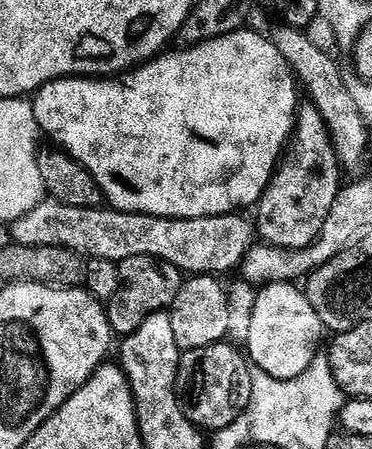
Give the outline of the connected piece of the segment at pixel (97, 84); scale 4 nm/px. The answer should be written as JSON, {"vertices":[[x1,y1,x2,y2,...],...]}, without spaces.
{"vertices":[[242,27,236,29,233,33,223,35,219,39,211,39,203,45,190,45,188,47,178,48,178,53,169,53,170,51,162,52,160,55,120,74,114,75,108,79,98,79,96,77,63,77,59,81,49,81,41,89,37,90,35,96,32,98,33,110,35,111,35,119,37,120,37,128,42,134,45,133,49,137,54,137,56,144,69,153,73,158,81,164,87,171,91,171,91,175,95,179,95,183,101,189,101,196,114,209,122,209,128,213,142,213,143,215,155,215,156,217,178,217,179,219,195,219,196,217,218,217,224,213,232,213,238,207,237,204,241,201,241,193,233,184,236,183,240,177,245,177,249,173,249,156,253,153,253,145,249,140,252,139,253,133,249,129,265,129,265,169,266,174,272,175,276,173,278,164,291,140,293,126,296,120,296,112,299,108,299,100,297,101,297,89,299,93,299,82,293,76,293,71,290,69,287,59,283,59,283,55,279,55,279,51,274,47,272,40,268,36,265,37,261,33,256,33,250,27]]}

